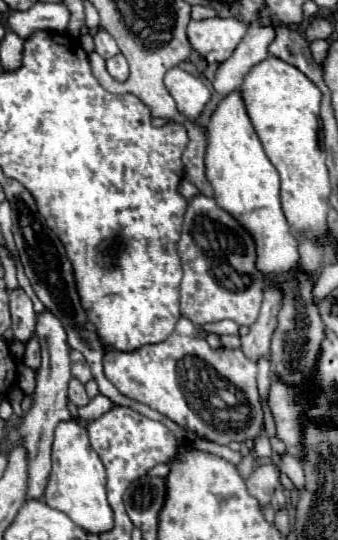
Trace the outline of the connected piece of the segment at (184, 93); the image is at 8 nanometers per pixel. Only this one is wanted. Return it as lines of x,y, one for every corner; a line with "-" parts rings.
178,66
170,68
166,72
164,84
166,84
168,92
172,94
172,98
176,100
178,110
190,120
196,120
198,114
202,112
204,104
210,100
208,86
200,78
184,72

